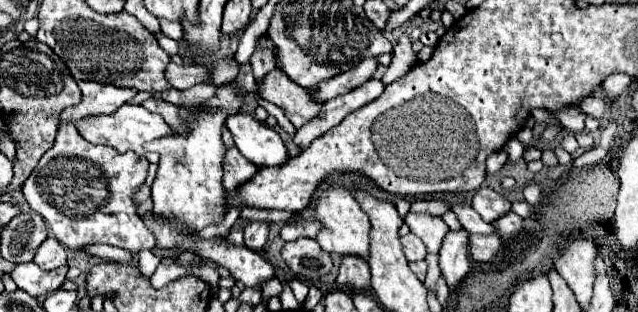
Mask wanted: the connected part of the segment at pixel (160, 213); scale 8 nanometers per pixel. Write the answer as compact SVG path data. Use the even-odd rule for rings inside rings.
M242 64L238 78L232 86L220 86L218 94L200 106L182 108L182 116L188 116L190 134L178 134L170 138L160 138L152 148L160 152L158 174L152 184L152 202L154 218L158 224L170 224L182 234L198 234L210 224L224 222L226 216L226 190L222 186L222 162L224 162L224 142L222 130L226 116L236 114L244 102L246 92L254 92L256 82L252 76L252 66ZM206 108L220 108L216 114L206 112Z

